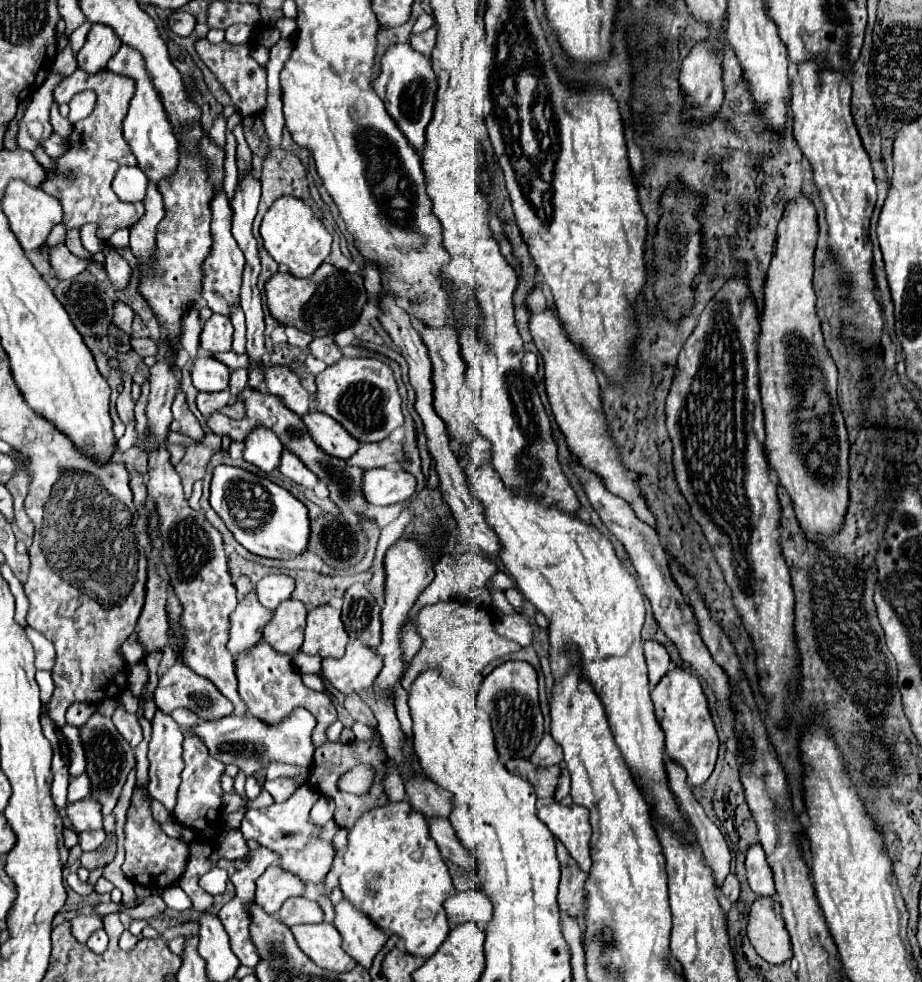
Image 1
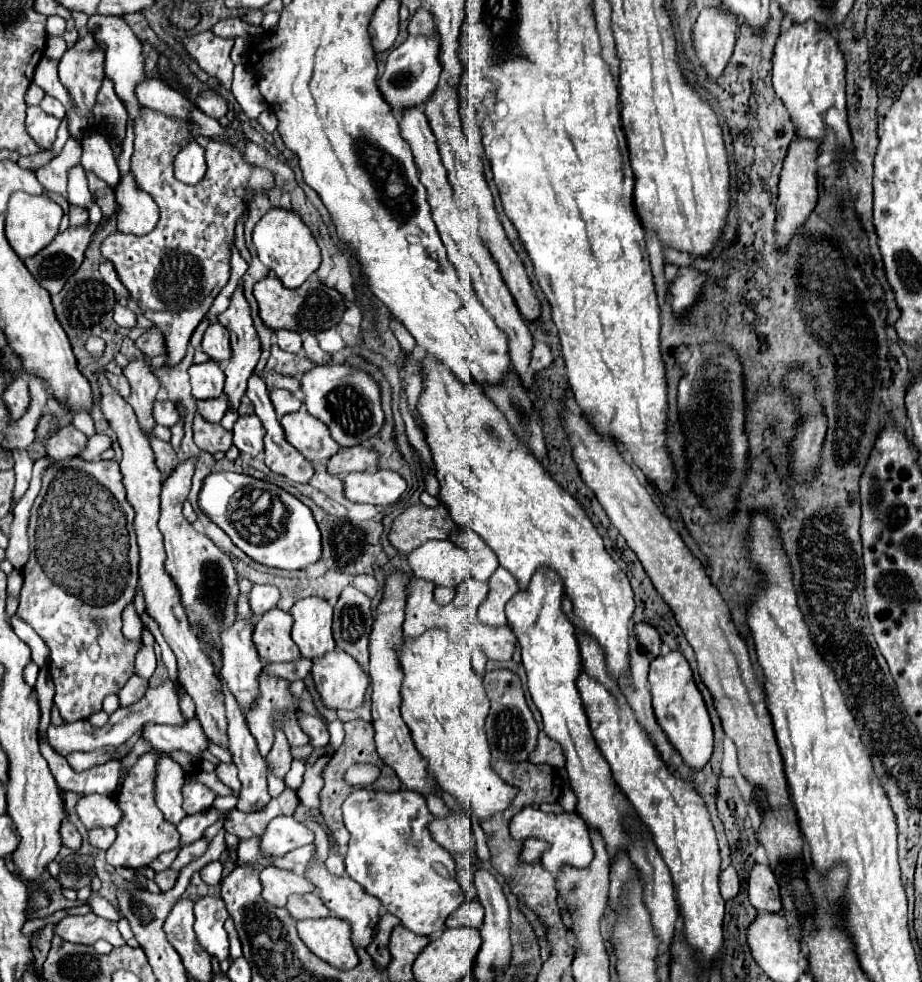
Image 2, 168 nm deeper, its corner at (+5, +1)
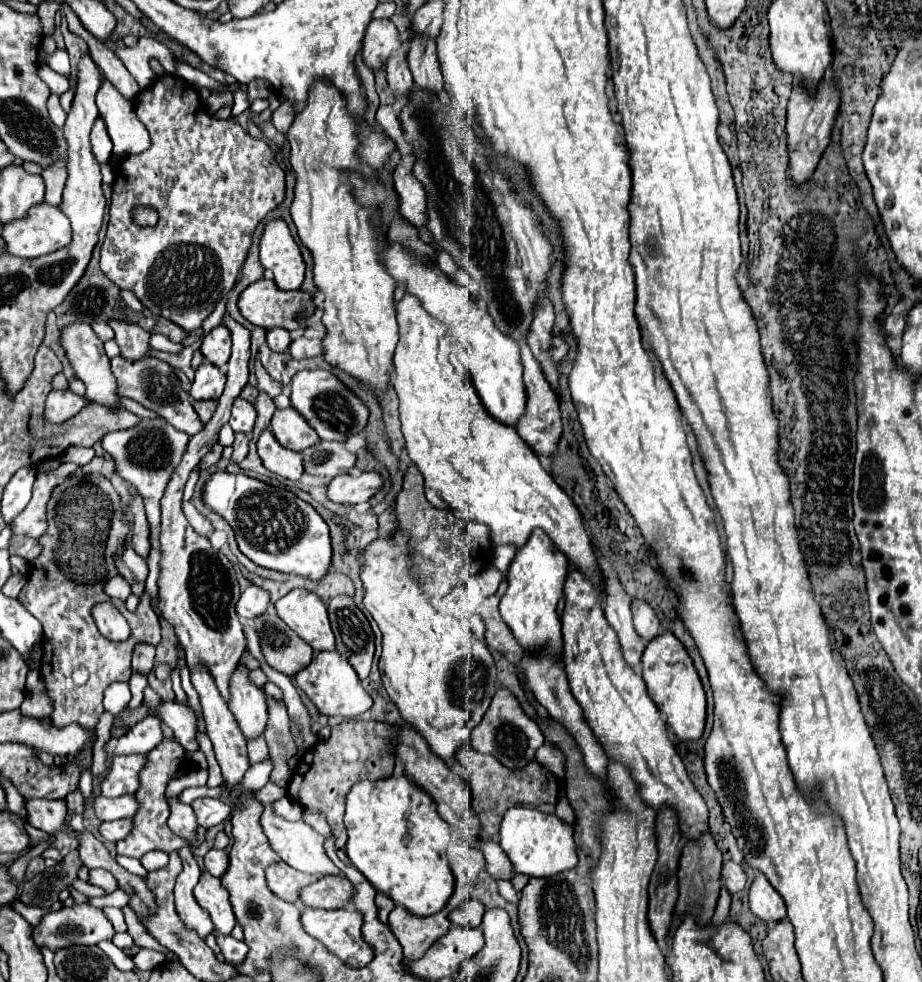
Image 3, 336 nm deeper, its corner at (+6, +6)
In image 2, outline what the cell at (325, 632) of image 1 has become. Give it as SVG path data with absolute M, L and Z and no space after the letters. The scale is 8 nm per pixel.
M321 597L299 599L289 613L293 615L293 641L299 645L301 655L307 659L323 657L335 649L331 635L333 607Z

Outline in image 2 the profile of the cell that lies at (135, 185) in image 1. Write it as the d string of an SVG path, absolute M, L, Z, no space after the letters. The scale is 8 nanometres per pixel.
M95 129L87 131L87 135L83 137L83 157L81 157L81 165L87 173L95 173L99 179L103 179L109 187L117 187L119 185L119 169L115 163L115 155L113 149L107 141L107 137Z

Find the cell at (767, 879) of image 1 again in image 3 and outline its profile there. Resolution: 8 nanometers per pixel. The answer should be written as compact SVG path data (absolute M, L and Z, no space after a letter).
M758 874L750 886L750 910L764 922L778 922L786 918L782 896L772 888L764 874Z

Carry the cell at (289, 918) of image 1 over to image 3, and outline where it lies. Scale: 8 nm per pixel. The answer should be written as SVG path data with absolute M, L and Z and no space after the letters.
M320 878L300 890L300 900L308 908L342 908L354 892L348 878Z

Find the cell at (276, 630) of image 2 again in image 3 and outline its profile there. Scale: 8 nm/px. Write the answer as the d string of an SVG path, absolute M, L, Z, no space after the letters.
M276 612L260 614L254 618L254 626L262 654L274 670L294 676L310 664L314 650L298 634L294 634Z

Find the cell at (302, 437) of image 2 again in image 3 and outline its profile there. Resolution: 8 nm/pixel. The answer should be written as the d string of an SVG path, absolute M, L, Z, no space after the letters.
M296 408L276 410L270 422L270 430L284 448L296 452L302 452L320 442L314 428L304 420L304 416L298 416Z

